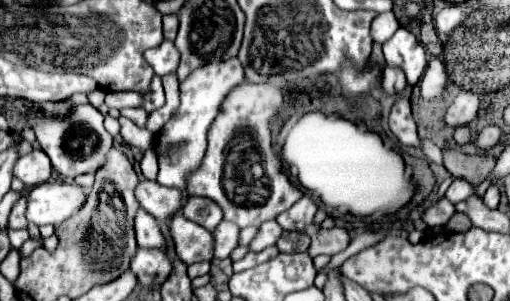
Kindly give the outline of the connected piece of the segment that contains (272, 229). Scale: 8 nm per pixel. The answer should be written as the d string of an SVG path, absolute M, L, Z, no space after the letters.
M268 221L260 227L258 231L258 237L250 243L250 249L252 251L264 251L266 247L272 247L278 243L278 239L282 237L282 227L276 223L276 221Z

